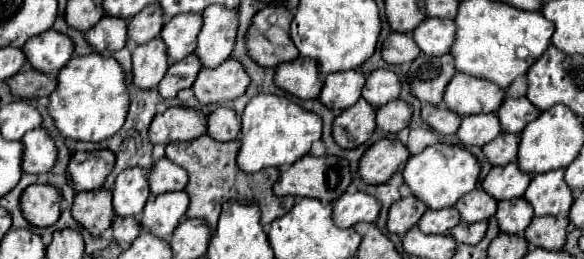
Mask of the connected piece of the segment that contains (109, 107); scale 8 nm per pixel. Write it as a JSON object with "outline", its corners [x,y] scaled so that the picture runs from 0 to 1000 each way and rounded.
{"outline":[[[168,208],[130,216],[99,278],[96,301],[96,340],[82,371],[82,440],[89,448],[106,533],[175,548],[209,494],[223,386],[212,278],[195,224],[178,224]]]}

